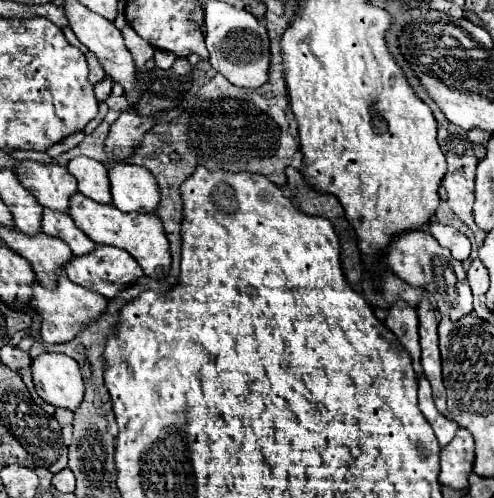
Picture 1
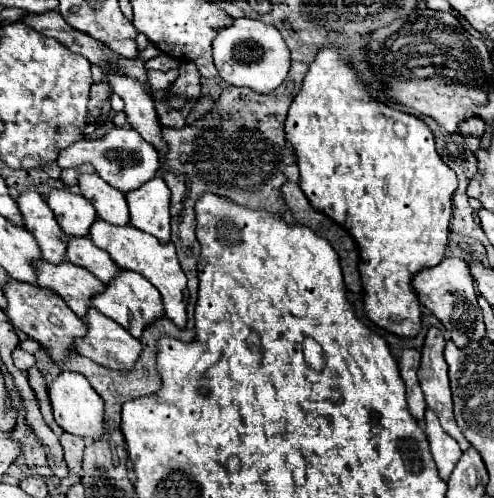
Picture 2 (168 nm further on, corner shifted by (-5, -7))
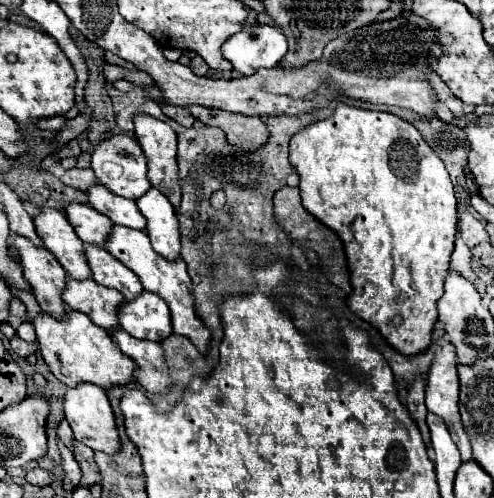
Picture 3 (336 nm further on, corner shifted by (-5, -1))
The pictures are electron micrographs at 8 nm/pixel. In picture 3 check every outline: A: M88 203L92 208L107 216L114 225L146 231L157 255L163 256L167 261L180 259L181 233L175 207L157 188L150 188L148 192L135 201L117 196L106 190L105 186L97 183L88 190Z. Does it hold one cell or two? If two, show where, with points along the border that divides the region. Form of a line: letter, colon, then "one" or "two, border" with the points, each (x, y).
A: two, border (136, 201), (137, 209), (145, 219), (146, 230)

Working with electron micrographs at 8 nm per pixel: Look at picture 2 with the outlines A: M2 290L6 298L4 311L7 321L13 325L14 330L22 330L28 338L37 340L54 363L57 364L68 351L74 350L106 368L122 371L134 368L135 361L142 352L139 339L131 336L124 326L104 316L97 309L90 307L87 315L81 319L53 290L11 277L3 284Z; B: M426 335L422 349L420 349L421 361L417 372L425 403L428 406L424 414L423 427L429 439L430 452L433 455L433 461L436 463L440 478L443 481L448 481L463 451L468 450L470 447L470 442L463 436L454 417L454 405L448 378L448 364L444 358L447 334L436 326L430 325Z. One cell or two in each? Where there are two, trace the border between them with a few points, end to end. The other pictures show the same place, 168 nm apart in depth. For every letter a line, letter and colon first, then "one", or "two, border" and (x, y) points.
A: two, border (84, 319), (83, 322), (86, 325), (85, 332), (72, 341), (73, 349)
B: two, border (428, 407), (434, 411), (440, 425), (456, 441), (462, 451)

